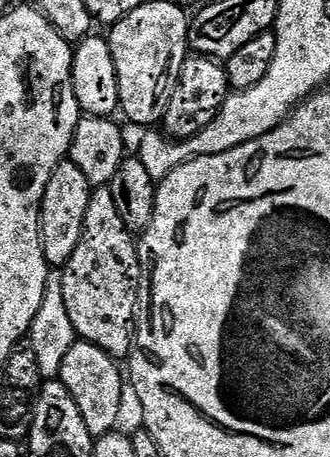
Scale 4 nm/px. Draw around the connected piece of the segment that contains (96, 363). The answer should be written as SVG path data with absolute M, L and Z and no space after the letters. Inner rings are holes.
M78 339L72 345L72 350L64 355L64 360L61 363L61 371L58 379L62 385L66 386L70 397L80 409L80 413L84 418L84 425L88 429L90 436L97 439L105 437L110 432L113 432L119 425L118 419L122 411L122 385L124 389L124 375L122 375L117 367L117 360L107 355L106 352L100 350L95 344L90 344L87 341Z

